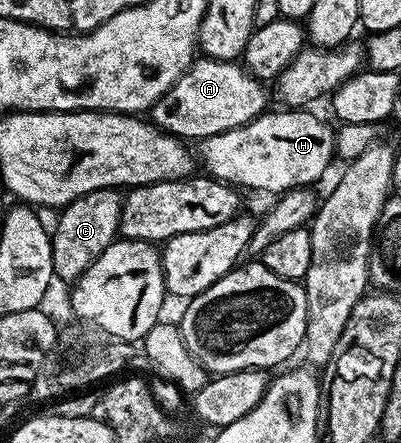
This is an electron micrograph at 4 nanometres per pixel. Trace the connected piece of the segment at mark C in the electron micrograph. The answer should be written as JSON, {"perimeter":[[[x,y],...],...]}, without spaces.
{"perimeter":[[[115,188],[91,190],[91,194],[83,194],[75,198],[70,204],[60,209],[57,225],[52,225],[51,262],[53,274],[58,281],[69,280],[76,282],[78,278],[118,239],[121,226],[121,201],[122,193]]]}

